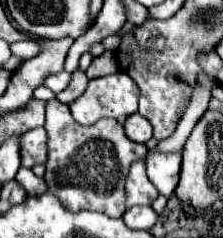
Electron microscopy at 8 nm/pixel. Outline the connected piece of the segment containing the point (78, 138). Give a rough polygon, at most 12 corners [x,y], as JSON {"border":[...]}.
{"border":[[46,102],[44,180],[72,212],[126,212],[130,164],[122,124],[80,126]]}

